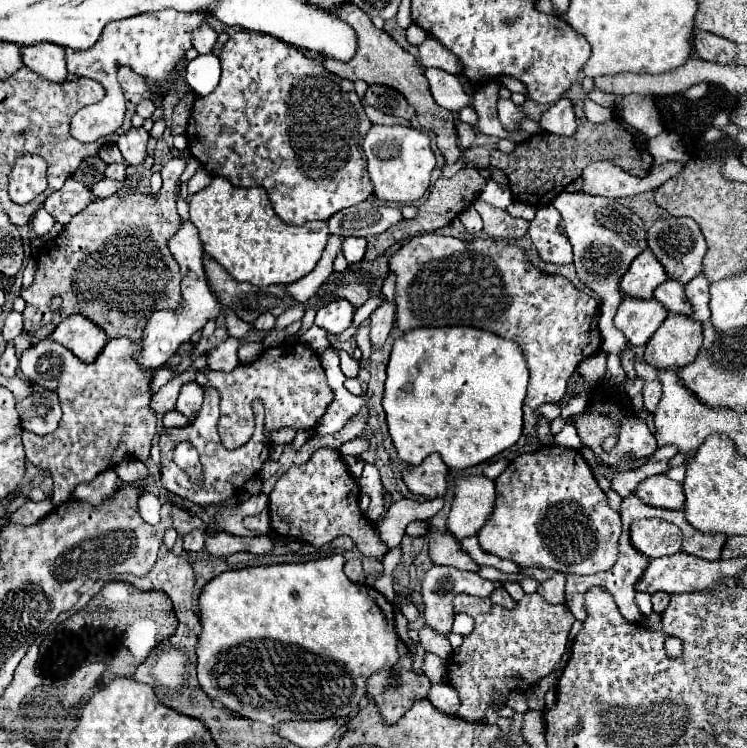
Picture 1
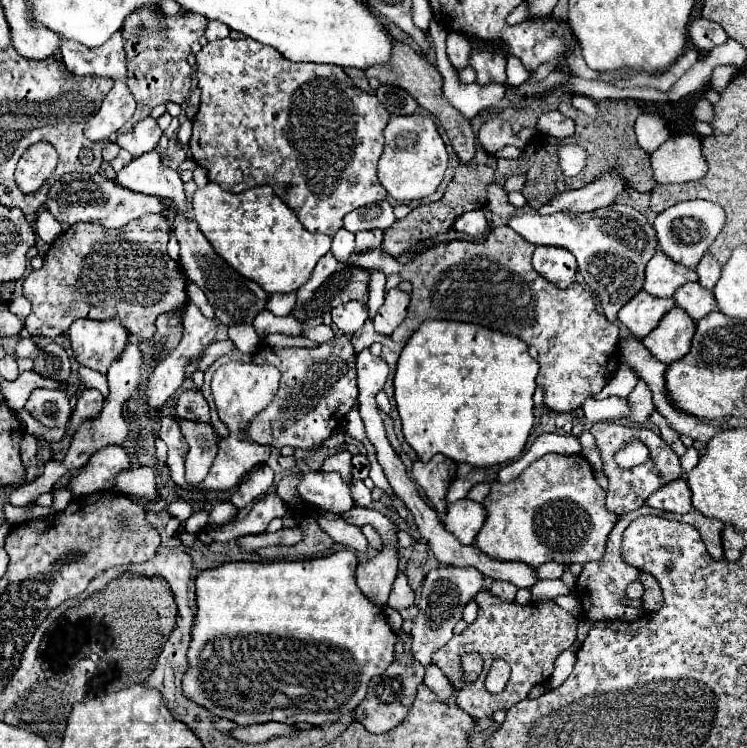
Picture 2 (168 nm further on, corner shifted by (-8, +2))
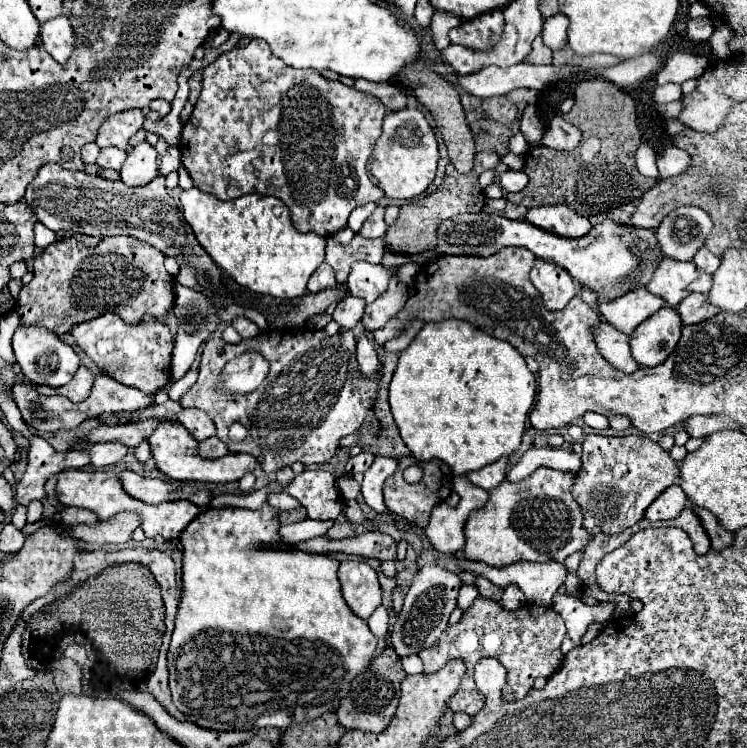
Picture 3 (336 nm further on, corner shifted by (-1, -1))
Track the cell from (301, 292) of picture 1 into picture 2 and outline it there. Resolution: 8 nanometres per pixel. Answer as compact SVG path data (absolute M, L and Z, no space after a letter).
M276 293L276 295L270 295L266 309L274 311L276 315L288 315L292 313L294 305L296 305L296 293Z

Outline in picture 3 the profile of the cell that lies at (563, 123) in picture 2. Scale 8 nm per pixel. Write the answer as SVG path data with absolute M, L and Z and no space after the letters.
M555 116L541 140L543 146L555 148L555 150L575 150L581 142L581 130L569 122L565 122L561 116Z

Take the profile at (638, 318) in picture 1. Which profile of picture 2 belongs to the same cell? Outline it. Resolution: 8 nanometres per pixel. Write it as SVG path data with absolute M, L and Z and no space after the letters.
M640 291L634 295L618 313L618 319L630 329L632 337L644 339L652 329L658 327L662 317L676 307L676 301L670 299L658 299L648 295L646 291Z

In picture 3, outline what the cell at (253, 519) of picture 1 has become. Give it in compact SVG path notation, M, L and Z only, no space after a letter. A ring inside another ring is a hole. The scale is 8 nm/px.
M263 504L259 510L245 510L245 508L207 508L201 512L183 532L181 532L181 544L183 544L183 592L175 616L175 630L171 634L169 652L167 652L167 666L169 666L169 688L173 696L173 704L181 714L187 716L189 722L215 732L233 732L233 730L261 730L267 726L275 726L279 730L285 730L293 724L311 722L327 712L335 712L341 698L349 694L351 680L357 676L357 672L363 672L363 668L369 666L373 660L373 652L377 646L377 638L371 634L367 622L351 612L351 608L345 604L341 596L341 586L337 580L337 568L339 562L331 556L319 556L319 554L305 554L290 545L282 542L279 536L279 510L275 510L271 504ZM281 618L287 626L287 630L277 630L273 626L273 620Z

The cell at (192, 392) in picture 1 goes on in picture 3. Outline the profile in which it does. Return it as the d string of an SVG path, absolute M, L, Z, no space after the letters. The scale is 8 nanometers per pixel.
M195 408L181 410L181 412L177 414L177 420L179 420L179 424L183 424L183 426L195 436L195 440L199 440L199 442L203 442L203 440L215 436L215 424L213 424L213 420L211 420L205 412L201 412L201 410L195 410Z

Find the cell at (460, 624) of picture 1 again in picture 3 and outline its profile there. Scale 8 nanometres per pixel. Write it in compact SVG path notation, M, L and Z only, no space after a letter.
M463 584L461 590L459 590L459 608L461 608L461 610L469 608L469 604L471 604L477 596L479 596L479 592L477 592L475 584Z

